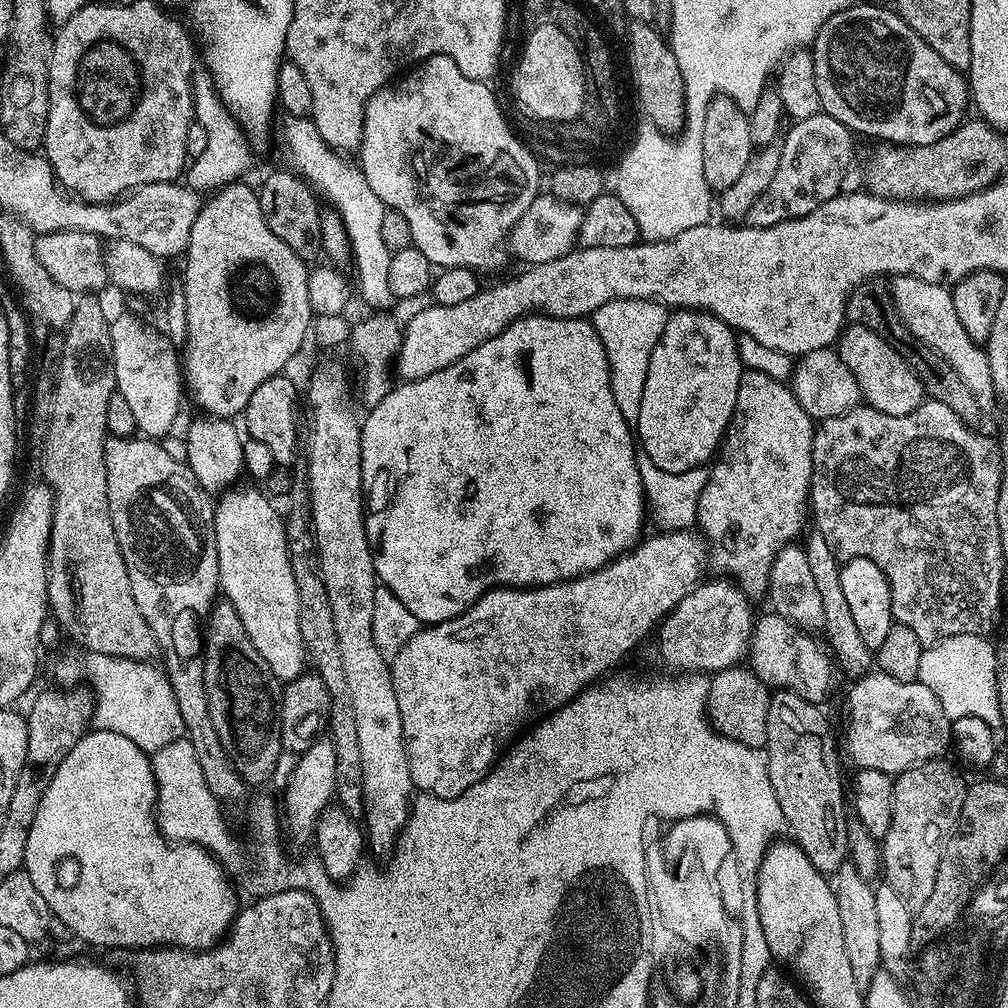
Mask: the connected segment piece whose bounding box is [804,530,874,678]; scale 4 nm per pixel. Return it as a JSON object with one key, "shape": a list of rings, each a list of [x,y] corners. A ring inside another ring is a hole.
{"shape":[[[812,530],[807,533],[807,540],[804,541],[804,549],[809,559],[810,571],[813,572],[814,583],[817,585],[818,594],[822,599],[822,610],[824,618],[823,633],[826,635],[829,647],[834,651],[835,659],[843,670],[851,678],[867,676],[874,668],[874,652],[862,642],[860,633],[855,628],[854,618],[851,617],[850,606],[843,595],[841,582],[841,563],[839,557],[833,554],[830,546],[826,543],[826,538],[818,531]]]}

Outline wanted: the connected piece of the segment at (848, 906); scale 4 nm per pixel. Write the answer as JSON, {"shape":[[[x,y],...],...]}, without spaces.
{"shape":[[[849,862],[835,872],[834,891],[838,902],[838,918],[842,921],[842,946],[846,950],[850,970],[854,973],[854,982],[858,982],[861,990],[867,990],[870,986],[870,978],[874,978],[874,974],[881,971],[882,946],[878,935],[878,914],[874,903],[876,889],[870,883],[869,877],[863,876],[856,869],[855,864]]]}

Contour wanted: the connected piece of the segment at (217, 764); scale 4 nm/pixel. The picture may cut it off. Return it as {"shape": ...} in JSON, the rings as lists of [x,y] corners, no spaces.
{"shape":[[[109,435],[104,443],[104,461],[110,518],[126,562],[126,574],[130,574],[130,590],[134,590],[134,602],[138,602],[138,610],[142,610],[142,618],[146,618],[146,626],[150,626],[162,656],[164,652],[162,668],[173,688],[186,739],[190,746],[194,746],[198,766],[202,766],[202,774],[216,799],[225,805],[240,804],[247,798],[250,788],[230,762],[218,738],[218,730],[214,730],[214,718],[210,718],[210,702],[206,698],[204,681],[202,625],[213,604],[217,603],[220,592],[213,497],[201,489],[187,463],[174,461],[163,450],[162,444],[152,438]]]}

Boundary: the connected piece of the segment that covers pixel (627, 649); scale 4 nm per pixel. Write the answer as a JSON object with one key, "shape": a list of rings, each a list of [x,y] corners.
{"shape":[[[677,530],[675,532],[657,531],[656,536],[641,539],[631,552],[617,556],[611,564],[599,568],[577,580],[564,580],[560,584],[547,584],[541,588],[494,588],[484,596],[479,596],[461,616],[454,617],[441,624],[429,624],[421,627],[419,632],[406,642],[400,650],[391,657],[390,665],[393,676],[394,693],[398,698],[399,713],[402,718],[402,734],[405,738],[406,757],[409,758],[410,777],[417,793],[438,798],[458,798],[470,786],[488,775],[490,769],[497,763],[501,755],[500,747],[504,739],[512,732],[515,724],[520,724],[528,716],[535,700],[541,700],[548,710],[563,706],[568,701],[579,696],[585,688],[607,677],[613,671],[619,660],[624,660],[648,635],[653,635],[654,629],[672,612],[686,594],[690,594],[697,584],[705,579],[704,567],[709,567],[708,545],[701,533],[696,530]]]}

